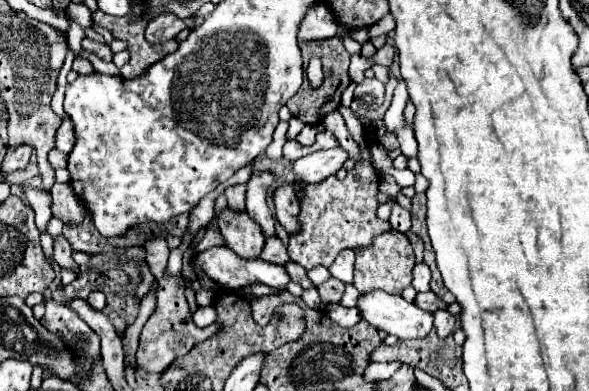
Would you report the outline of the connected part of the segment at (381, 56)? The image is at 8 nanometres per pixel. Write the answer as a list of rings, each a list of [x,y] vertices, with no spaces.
[[[386,43],[384,47],[380,47],[380,49],[376,51],[376,55],[372,57],[372,61],[380,63],[380,65],[386,65],[386,67],[390,67],[392,59],[394,59],[394,47],[390,47],[388,43]]]

